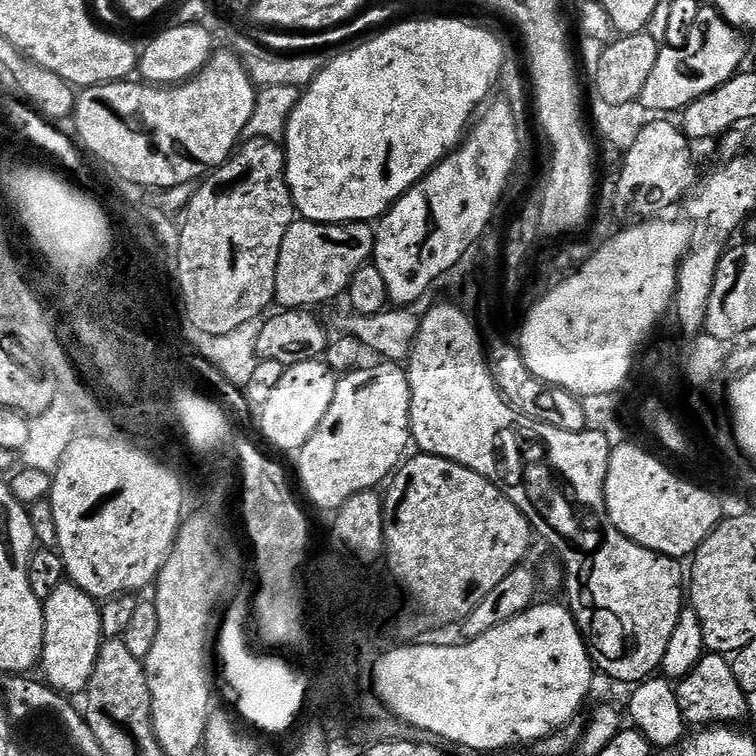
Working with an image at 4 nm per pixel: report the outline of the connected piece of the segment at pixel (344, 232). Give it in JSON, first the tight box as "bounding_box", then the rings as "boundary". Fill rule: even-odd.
{"bounding_box":[275,218,376,310],"boundary":[[[297,218],[282,239],[281,253],[278,254],[275,303],[284,310],[312,310],[315,304],[324,304],[335,296],[343,297],[352,275],[373,259],[375,247],[376,233],[367,223],[319,224]]]}

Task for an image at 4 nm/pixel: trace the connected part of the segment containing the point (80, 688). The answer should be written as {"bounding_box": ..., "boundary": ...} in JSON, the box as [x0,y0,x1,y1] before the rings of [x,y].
{"bounding_box":[40,582,104,696],"boundary":[[[65,582],[58,586],[58,590],[54,590],[54,594],[50,594],[48,600],[43,601],[44,605],[44,632],[43,632],[43,654],[41,656],[40,670],[43,670],[43,679],[47,682],[49,687],[55,688],[55,690],[63,695],[75,696],[74,694],[80,692],[83,693],[88,686],[89,676],[93,673],[94,662],[97,661],[98,650],[103,644],[104,637],[102,635],[102,618],[101,618],[101,605],[90,594],[86,594],[77,584],[71,582]]]}

